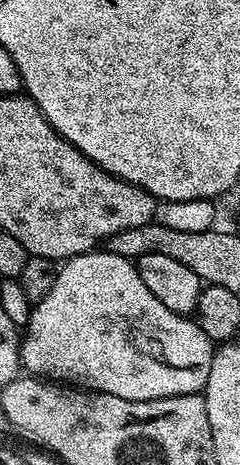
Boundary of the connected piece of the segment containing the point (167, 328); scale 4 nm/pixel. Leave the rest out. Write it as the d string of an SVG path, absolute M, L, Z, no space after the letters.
M108 250L73 256L58 268L52 290L31 307L30 320L24 325L20 343L22 368L29 375L129 400L159 400L201 393L208 382L208 370L216 351L215 341L204 334L197 319L168 310L144 286L135 261Z

